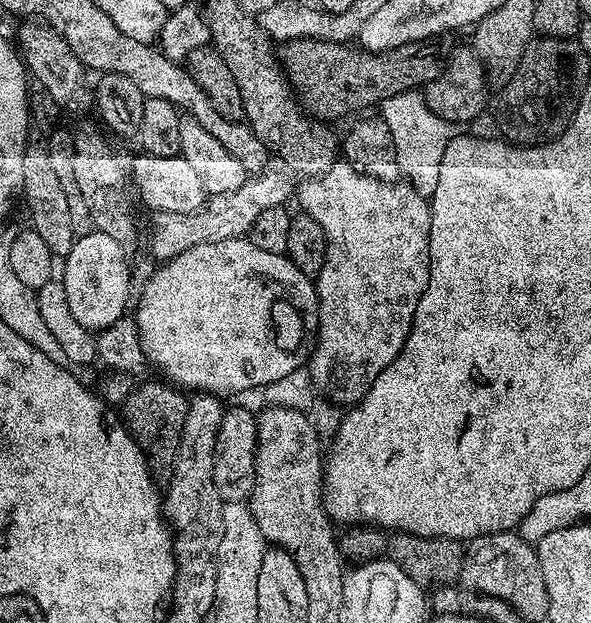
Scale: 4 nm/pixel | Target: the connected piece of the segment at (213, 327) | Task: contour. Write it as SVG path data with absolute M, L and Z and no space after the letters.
M247 236L234 239L222 239L214 243L198 243L176 257L169 257L152 273L152 278L144 285L140 293L140 302L134 305L134 320L138 327L138 335L142 343L142 351L148 356L149 366L161 369L163 380L176 386L181 391L196 389L197 394L211 393L213 397L227 399L231 393L244 393L247 389L263 390L265 385L274 383L274 379L282 379L290 375L290 371L303 369L306 365L305 350L313 344L316 324L318 323L318 295L313 278L308 277L287 255L274 251L262 251Z

